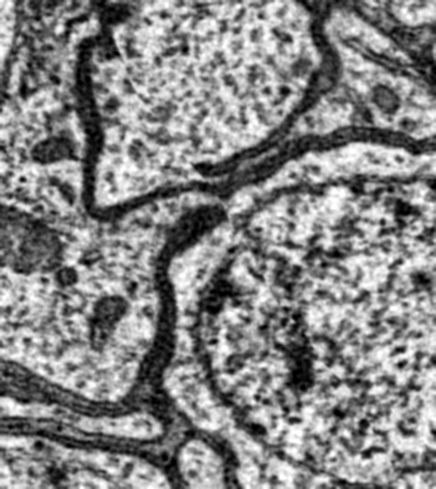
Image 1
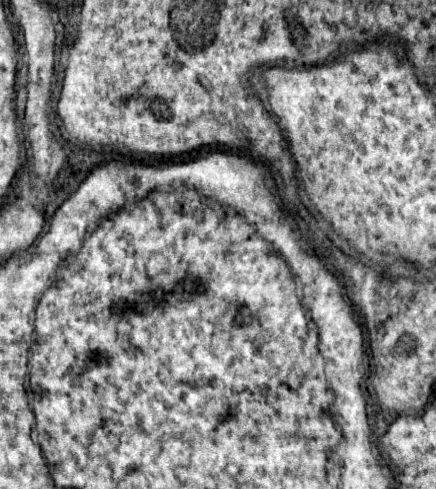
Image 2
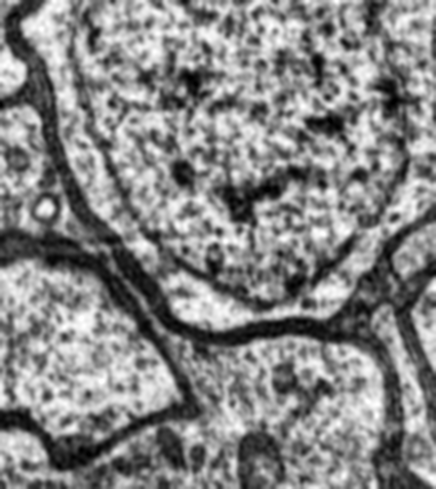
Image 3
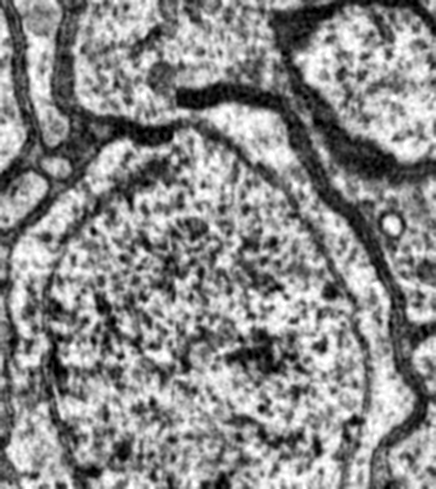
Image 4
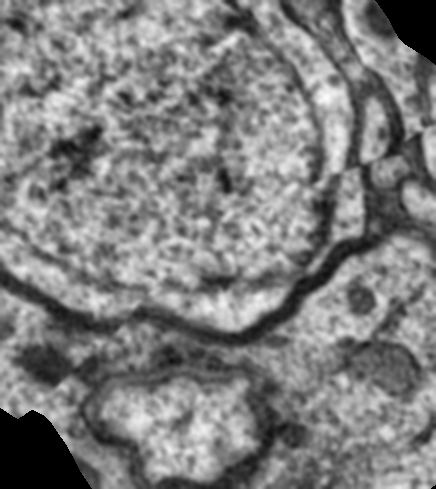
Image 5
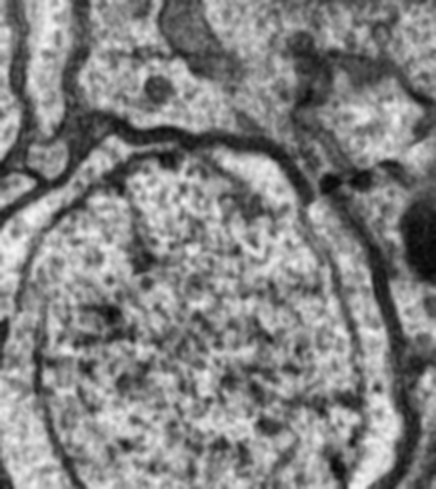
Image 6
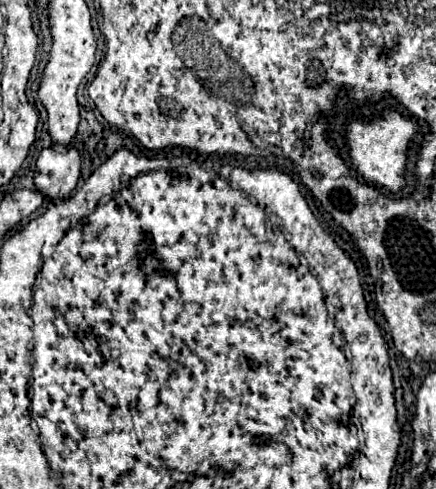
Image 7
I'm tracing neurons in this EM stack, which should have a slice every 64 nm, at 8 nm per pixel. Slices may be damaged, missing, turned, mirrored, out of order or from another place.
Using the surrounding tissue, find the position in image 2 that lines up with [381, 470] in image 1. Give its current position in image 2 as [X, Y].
[51, 410]

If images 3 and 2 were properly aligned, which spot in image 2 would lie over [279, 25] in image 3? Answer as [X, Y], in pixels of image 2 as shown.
[137, 459]

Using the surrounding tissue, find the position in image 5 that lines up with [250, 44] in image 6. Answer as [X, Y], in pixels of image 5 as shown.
[327, 399]

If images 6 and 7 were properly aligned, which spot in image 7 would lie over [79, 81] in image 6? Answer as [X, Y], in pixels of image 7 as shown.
[91, 95]

